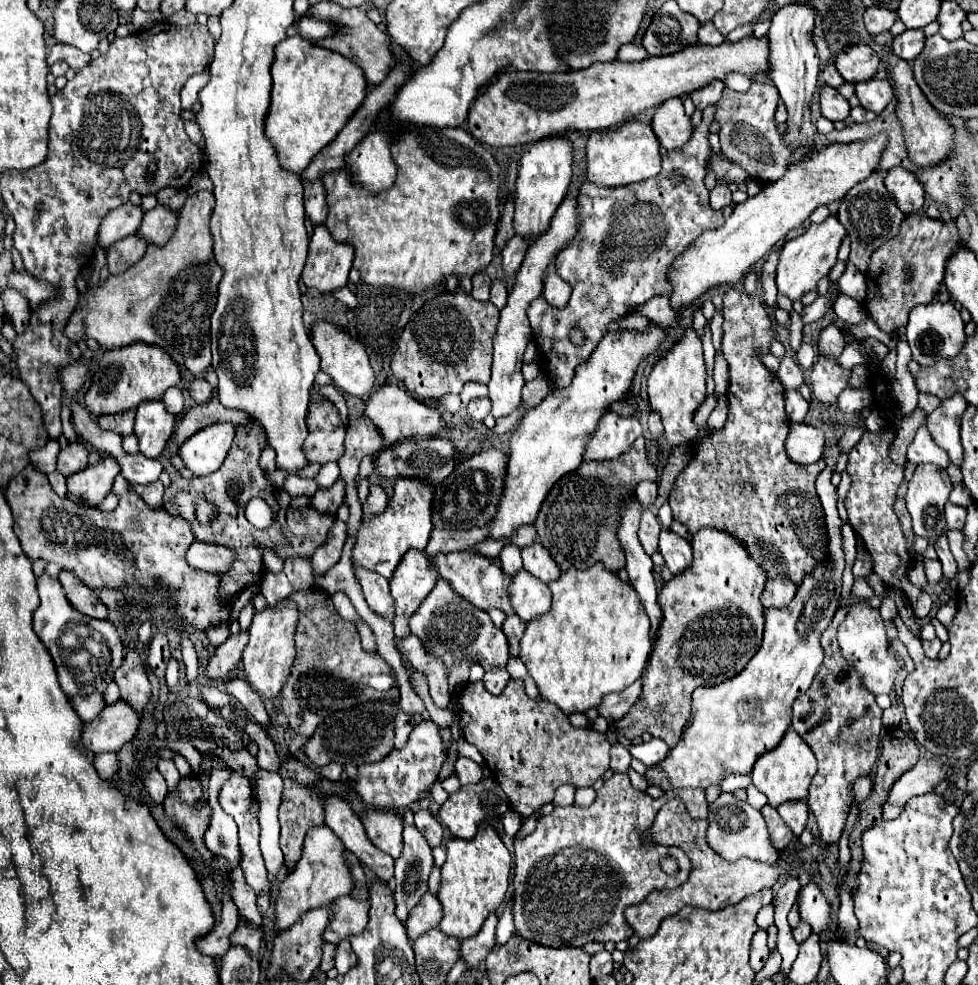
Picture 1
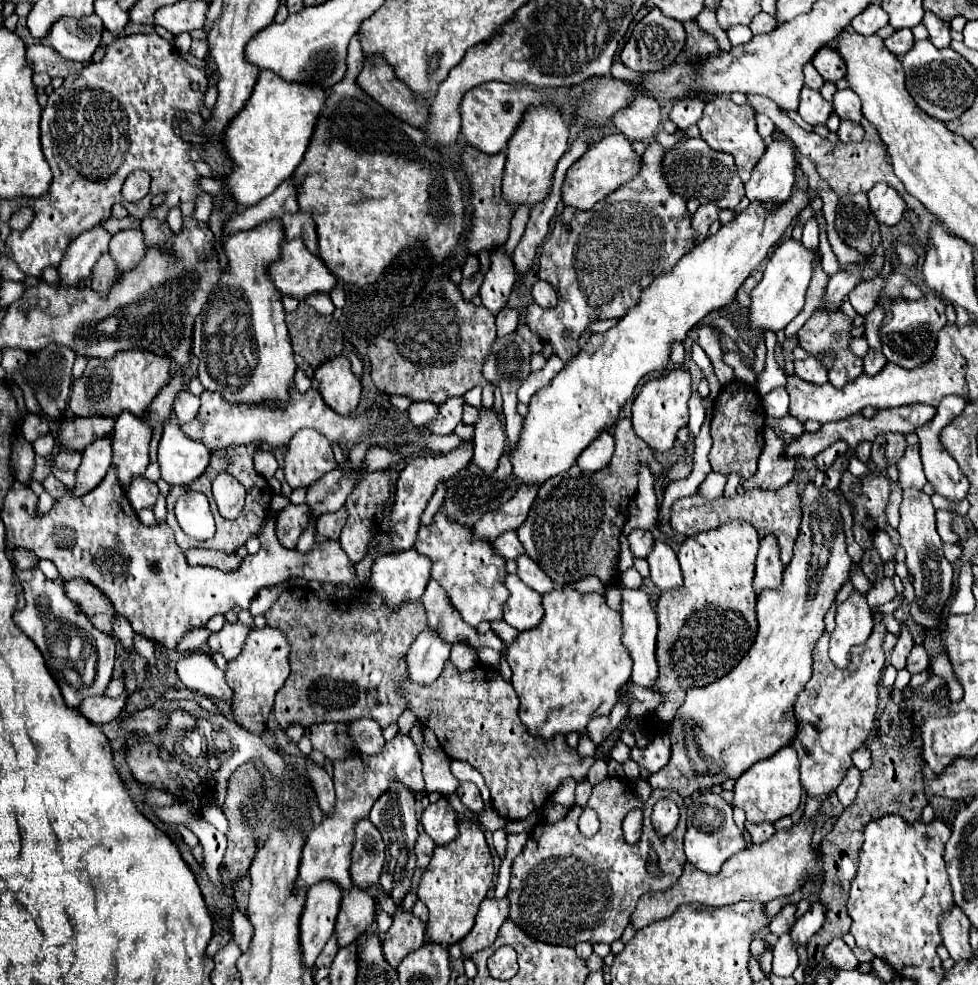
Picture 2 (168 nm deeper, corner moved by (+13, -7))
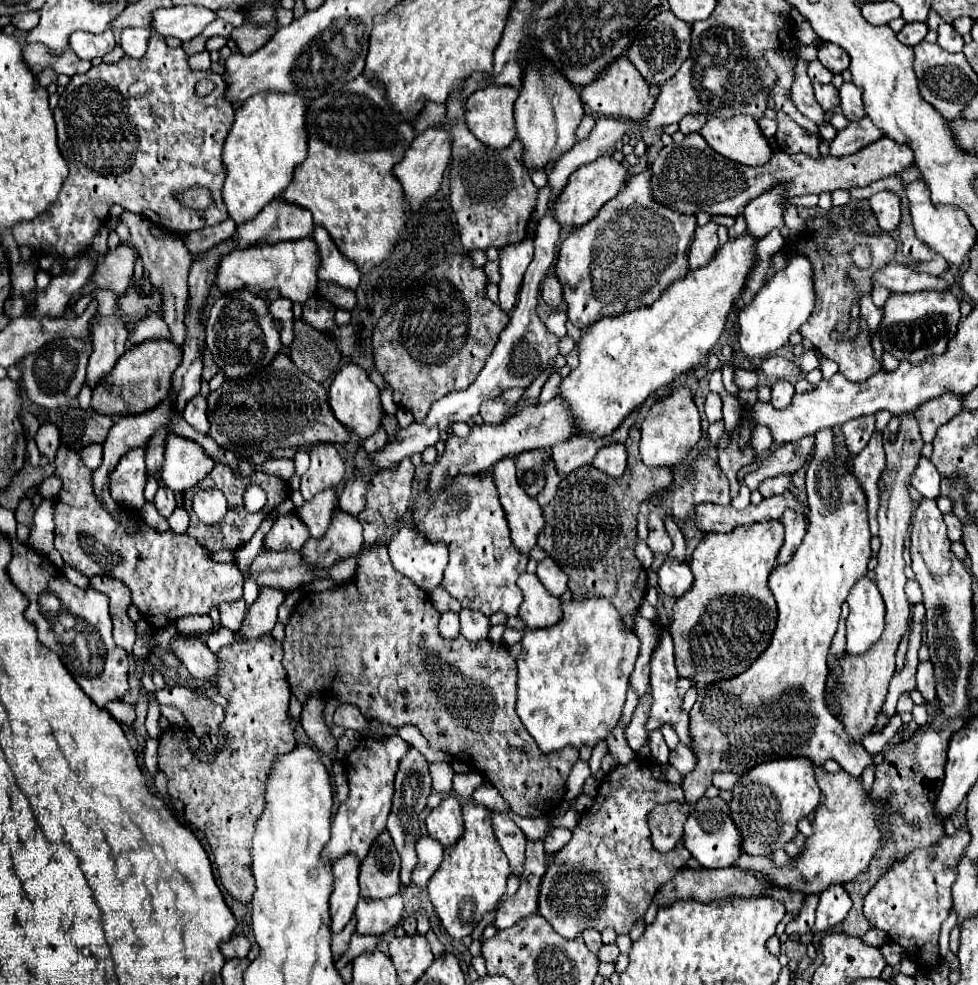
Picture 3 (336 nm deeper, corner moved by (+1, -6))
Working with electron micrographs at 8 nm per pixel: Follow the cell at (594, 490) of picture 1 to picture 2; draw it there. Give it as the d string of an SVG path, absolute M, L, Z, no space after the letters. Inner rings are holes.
M629 418L617 422L613 436L613 458L617 462L613 460L603 470L583 474L577 466L573 466L571 470L547 480L547 484L539 488L527 520L517 530L527 556L533 558L559 586L573 584L585 574L601 578L603 584L611 584L617 578L619 536L629 516L629 504L637 492L637 460L641 458L655 476L661 476L663 472L661 464L653 458L653 450L635 436Z

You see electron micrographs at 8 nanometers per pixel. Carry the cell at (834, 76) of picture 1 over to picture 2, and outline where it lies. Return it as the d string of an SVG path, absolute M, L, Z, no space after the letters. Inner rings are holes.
M811 62L805 64L803 74L805 74L805 86L809 86L809 88L813 88L813 90L819 90L819 88L823 86L823 82L825 82L823 76L815 70L815 66L813 66Z

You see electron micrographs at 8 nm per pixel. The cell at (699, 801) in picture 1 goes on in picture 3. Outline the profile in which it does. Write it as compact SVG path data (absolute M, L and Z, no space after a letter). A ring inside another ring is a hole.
M633 759L627 765L619 765L603 779L595 803L587 813L583 813L579 825L573 829L573 839L557 855L547 857L547 873L543 877L539 895L539 915L543 915L559 935L573 939L587 927L597 931L611 927L617 933L629 933L633 923L645 915L657 889L671 877L675 877L679 869L691 859L683 843L669 853L655 851L651 843L647 813L655 805L671 801L685 801L681 785L669 785L659 781L653 775L651 765L643 759Z

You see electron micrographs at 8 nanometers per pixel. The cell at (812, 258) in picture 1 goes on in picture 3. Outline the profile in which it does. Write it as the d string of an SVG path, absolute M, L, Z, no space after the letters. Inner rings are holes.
M791 255L789 265L775 273L763 289L753 297L753 301L739 309L739 347L749 359L765 359L789 343L789 337L799 331L799 327L809 319L815 305L813 293L813 269L807 257Z

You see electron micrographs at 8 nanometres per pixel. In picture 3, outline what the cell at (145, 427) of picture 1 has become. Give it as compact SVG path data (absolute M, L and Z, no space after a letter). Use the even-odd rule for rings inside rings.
M131 449L121 457L117 467L109 477L111 497L125 507L141 509L145 505L143 487L147 483L145 473L145 449Z

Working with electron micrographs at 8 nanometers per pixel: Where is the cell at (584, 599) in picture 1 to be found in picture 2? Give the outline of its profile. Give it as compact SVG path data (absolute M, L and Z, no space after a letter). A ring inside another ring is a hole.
M571 586L543 594L545 616L533 630L521 632L507 648L505 658L513 670L511 684L519 696L519 718L531 734L551 738L555 734L583 732L591 718L609 714L617 704L617 690L631 678L631 654L621 642L621 614L613 612L605 596L581 594Z

